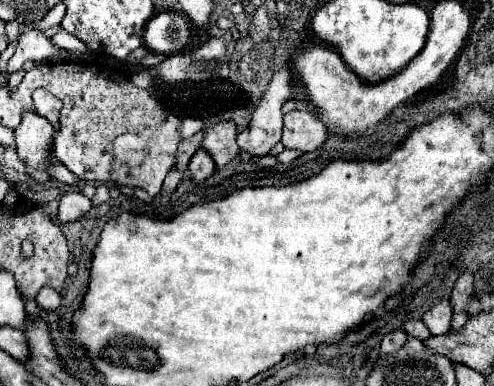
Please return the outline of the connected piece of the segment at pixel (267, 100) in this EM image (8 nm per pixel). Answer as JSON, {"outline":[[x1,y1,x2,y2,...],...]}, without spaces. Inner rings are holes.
{"outline":[[286,62,270,80,266,94,260,98,248,130,238,134,238,146,254,156,266,156,282,138,282,106,292,98,292,66]]}

